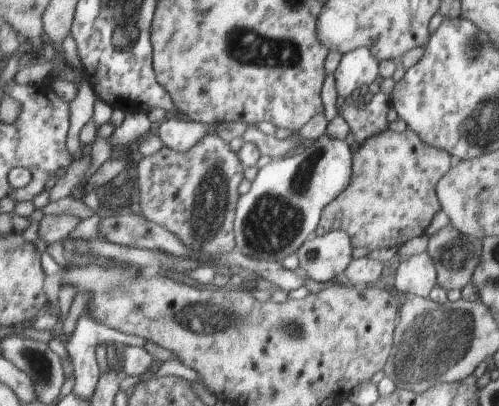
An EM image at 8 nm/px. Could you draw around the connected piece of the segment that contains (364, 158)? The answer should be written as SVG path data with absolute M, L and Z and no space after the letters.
M386 129L380 134L367 138L352 152L352 176L347 187L326 204L322 210L315 235L322 236L330 231L343 230L350 236L353 248L376 250L379 248L399 248L408 240L425 234L434 214L440 210L436 198L438 181L450 170L452 157L445 150L424 144L413 130L394 132Z

